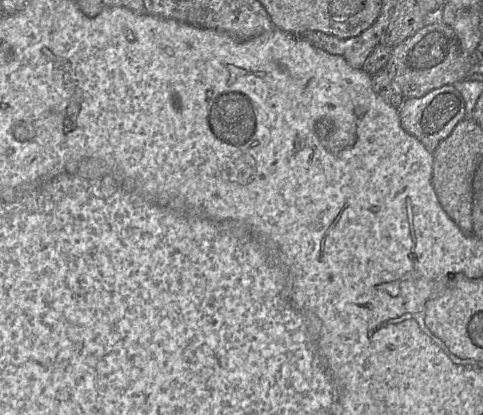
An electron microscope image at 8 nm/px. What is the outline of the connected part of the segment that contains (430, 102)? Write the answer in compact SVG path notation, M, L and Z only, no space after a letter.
M450 84L432 90L423 97L405 100L399 110L399 115L402 128L418 139L430 153L434 154L438 145L466 117L466 108L461 93L455 85Z

